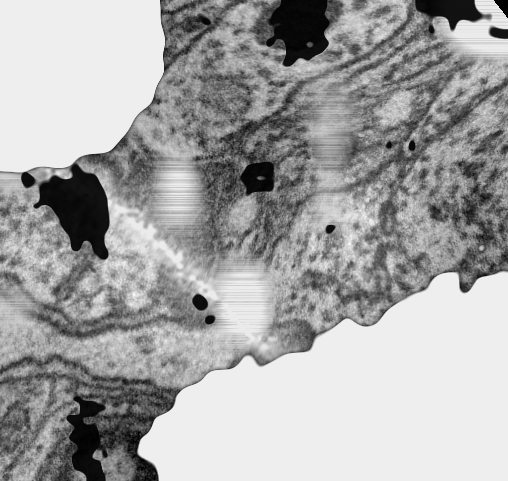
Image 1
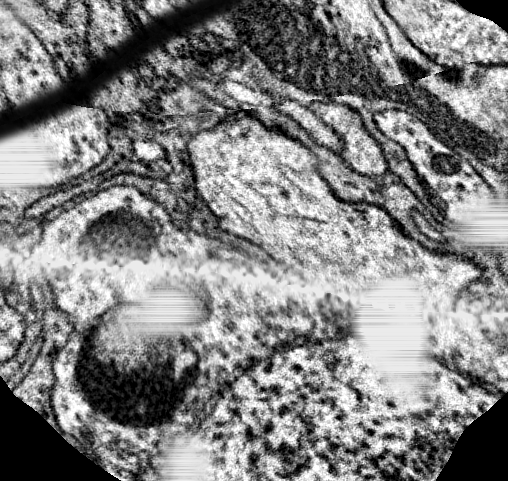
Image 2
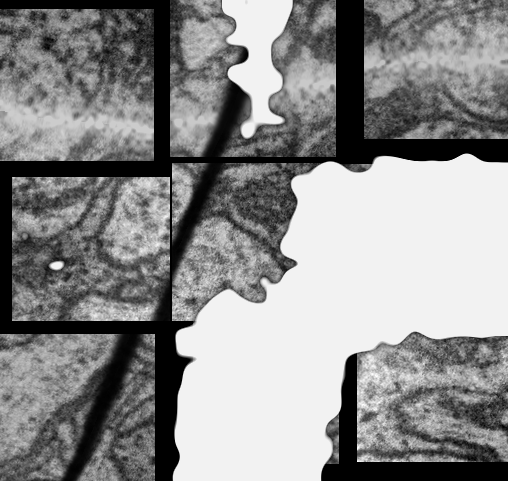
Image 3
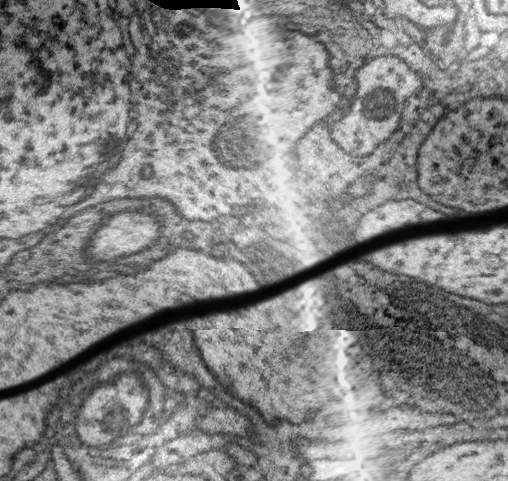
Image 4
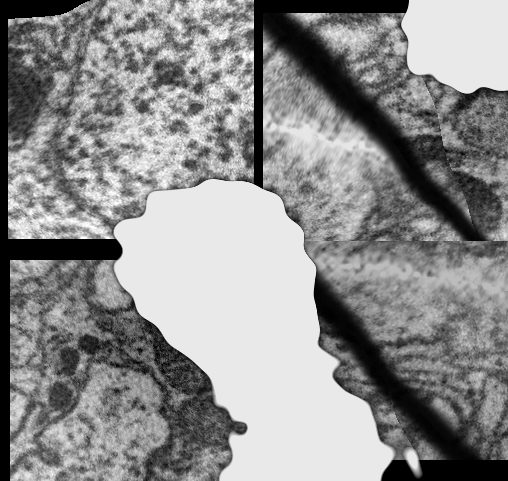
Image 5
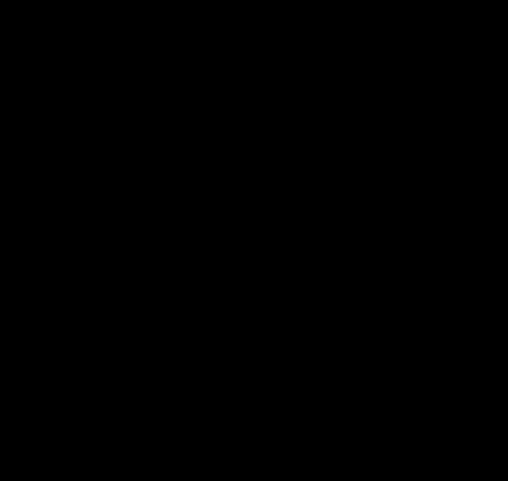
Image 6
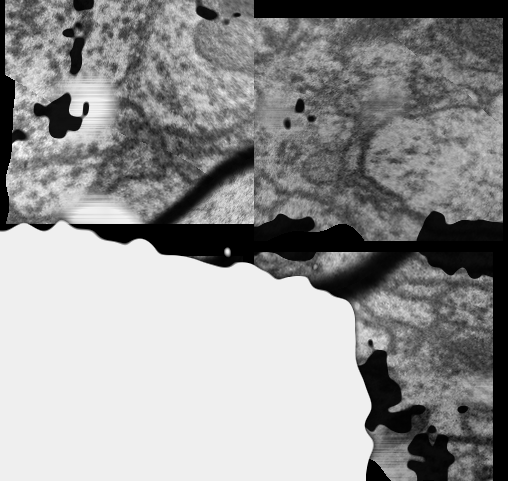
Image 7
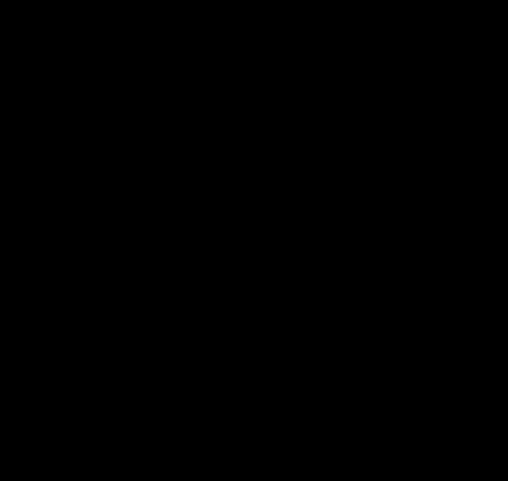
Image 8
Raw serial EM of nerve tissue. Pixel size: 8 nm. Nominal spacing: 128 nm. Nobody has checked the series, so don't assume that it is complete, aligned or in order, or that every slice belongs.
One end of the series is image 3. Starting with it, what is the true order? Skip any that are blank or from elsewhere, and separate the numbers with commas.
3, 4, 7, 2, 5, 1

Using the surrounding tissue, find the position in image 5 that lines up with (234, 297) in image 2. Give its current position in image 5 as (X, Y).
(22, 204)

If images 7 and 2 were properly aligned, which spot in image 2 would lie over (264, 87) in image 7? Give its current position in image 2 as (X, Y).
(238, 74)

